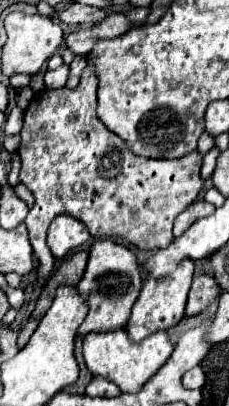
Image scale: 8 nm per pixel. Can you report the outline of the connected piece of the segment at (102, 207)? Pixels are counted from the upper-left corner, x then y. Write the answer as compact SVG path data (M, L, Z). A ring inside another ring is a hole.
M88 54L76 88L62 86L42 90L26 108L20 132L22 144L18 148L22 160L20 180L34 194L34 206L24 222L34 254L40 260L40 280L44 280L54 266L54 256L46 248L46 230L56 216L68 214L78 218L86 224L92 238L118 236L144 250L166 248L174 240L174 218L190 206L202 190L202 156L196 150L180 160L136 156L126 142L114 136L96 116L96 86L98 76L92 54Z

